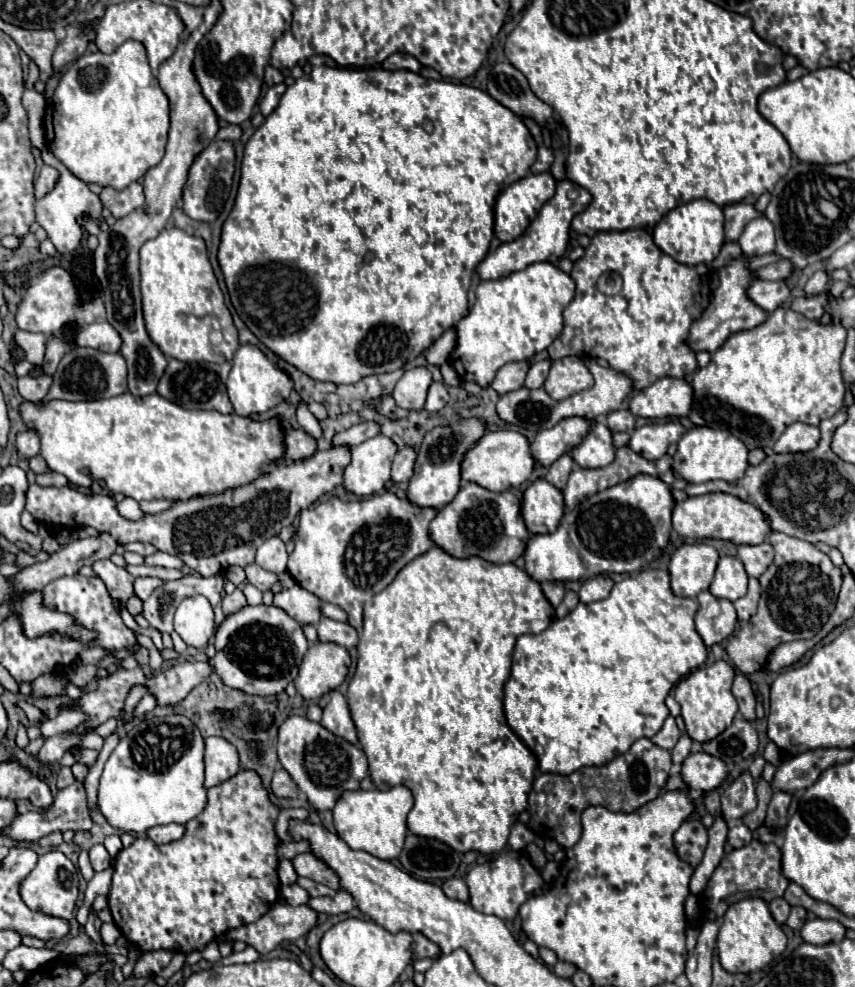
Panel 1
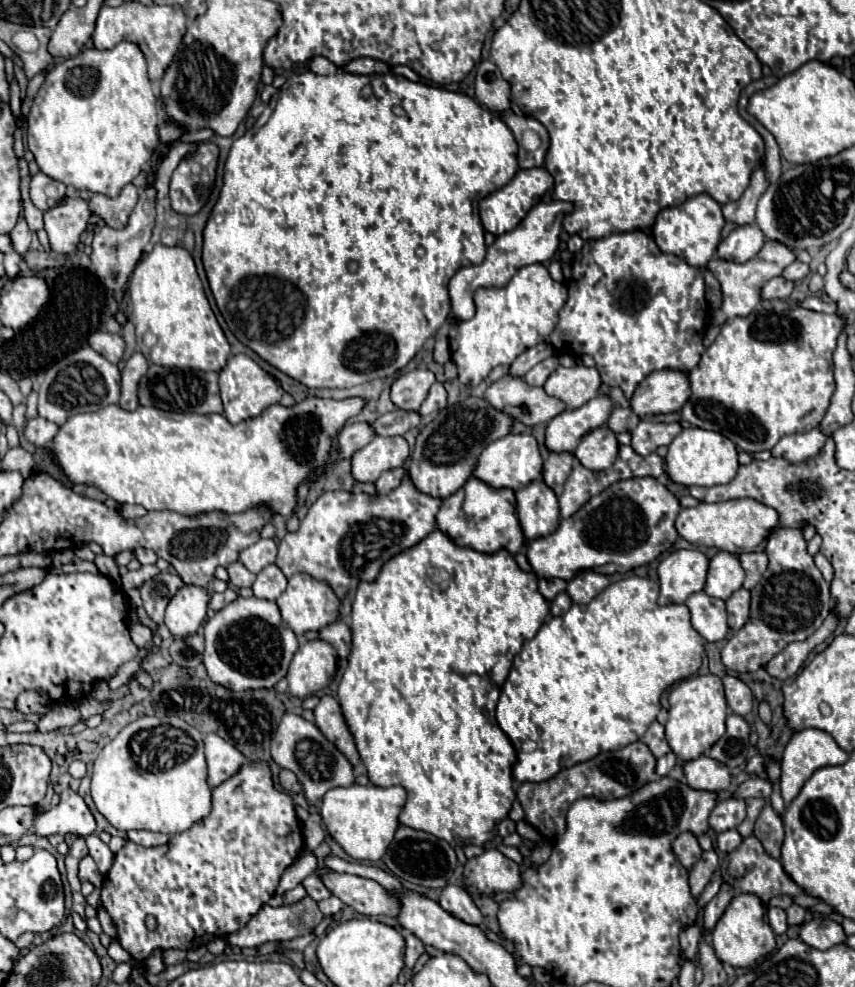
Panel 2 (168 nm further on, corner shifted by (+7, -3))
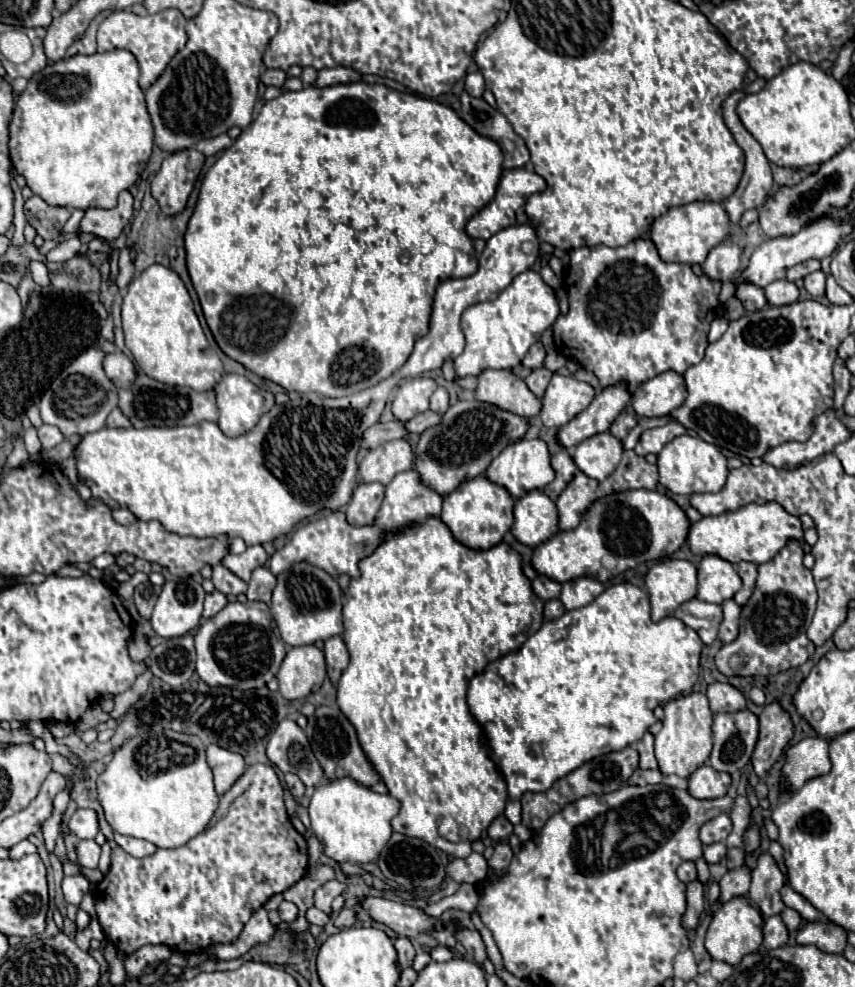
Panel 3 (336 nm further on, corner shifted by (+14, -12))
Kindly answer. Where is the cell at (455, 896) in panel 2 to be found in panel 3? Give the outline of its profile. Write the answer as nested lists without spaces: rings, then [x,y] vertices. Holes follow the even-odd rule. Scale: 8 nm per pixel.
[[[460,928],[454,930],[456,932],[456,940],[466,948],[466,954],[470,958],[474,958],[476,962],[484,962],[486,960],[486,946],[482,942],[482,936],[478,930],[468,930],[468,928]]]

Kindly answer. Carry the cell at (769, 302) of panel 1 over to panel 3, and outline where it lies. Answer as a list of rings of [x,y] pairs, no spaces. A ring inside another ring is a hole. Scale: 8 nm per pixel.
[[[788,280],[772,282],[764,288],[764,292],[766,292],[768,304],[772,304],[772,306],[786,306],[786,304],[792,304],[798,300],[798,286]]]

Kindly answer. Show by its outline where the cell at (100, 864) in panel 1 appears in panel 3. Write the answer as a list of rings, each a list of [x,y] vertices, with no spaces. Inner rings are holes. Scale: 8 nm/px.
[[[76,874],[76,876],[66,876],[62,882],[62,890],[64,890],[64,898],[68,904],[78,906],[82,902],[82,898],[86,894],[90,894],[90,882],[86,880],[86,876]]]

